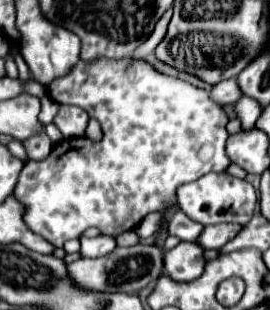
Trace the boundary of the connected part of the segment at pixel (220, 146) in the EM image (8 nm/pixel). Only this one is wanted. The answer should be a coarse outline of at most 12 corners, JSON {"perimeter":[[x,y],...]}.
{"perimeter":[[144,58],[80,60],[46,94],[102,124],[28,162],[16,198],[56,248],[168,212],[226,172],[228,114]]}

